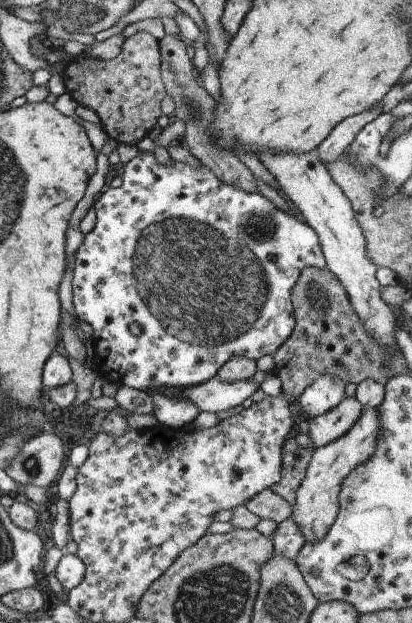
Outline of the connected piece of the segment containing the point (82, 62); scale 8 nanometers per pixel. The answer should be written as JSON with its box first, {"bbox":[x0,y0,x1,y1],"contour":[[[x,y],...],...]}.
{"bbox":[65,32,167,145],"contour":[[[137,32],[124,40],[121,53],[112,60],[75,56],[65,63],[66,93],[99,116],[104,132],[117,143],[135,145],[149,136],[163,115],[161,101],[167,96],[162,80],[160,42],[147,32]]]}

